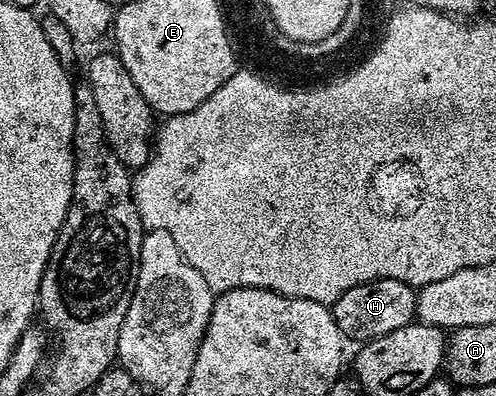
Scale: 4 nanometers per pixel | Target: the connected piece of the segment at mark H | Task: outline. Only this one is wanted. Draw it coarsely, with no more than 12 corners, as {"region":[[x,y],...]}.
{"region":[[380,278],[330,309],[345,339],[386,336],[416,318],[416,290]]}

